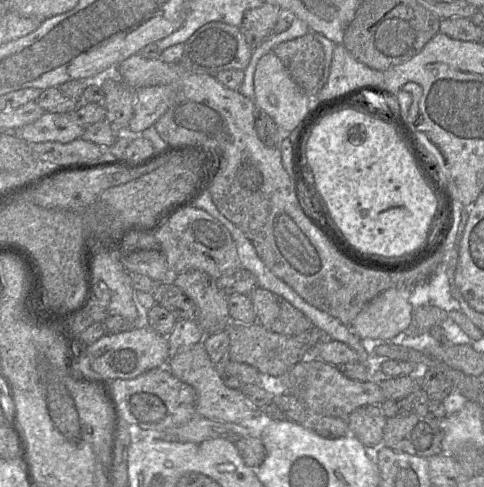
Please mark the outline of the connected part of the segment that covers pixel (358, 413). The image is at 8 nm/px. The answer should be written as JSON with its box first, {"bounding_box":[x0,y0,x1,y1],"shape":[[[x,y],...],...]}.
{"bounding_box":[346,405,387,447],"shape":[[[365,405],[355,409],[346,419],[349,431],[365,447],[383,444],[383,431],[387,418],[380,405]]]}

